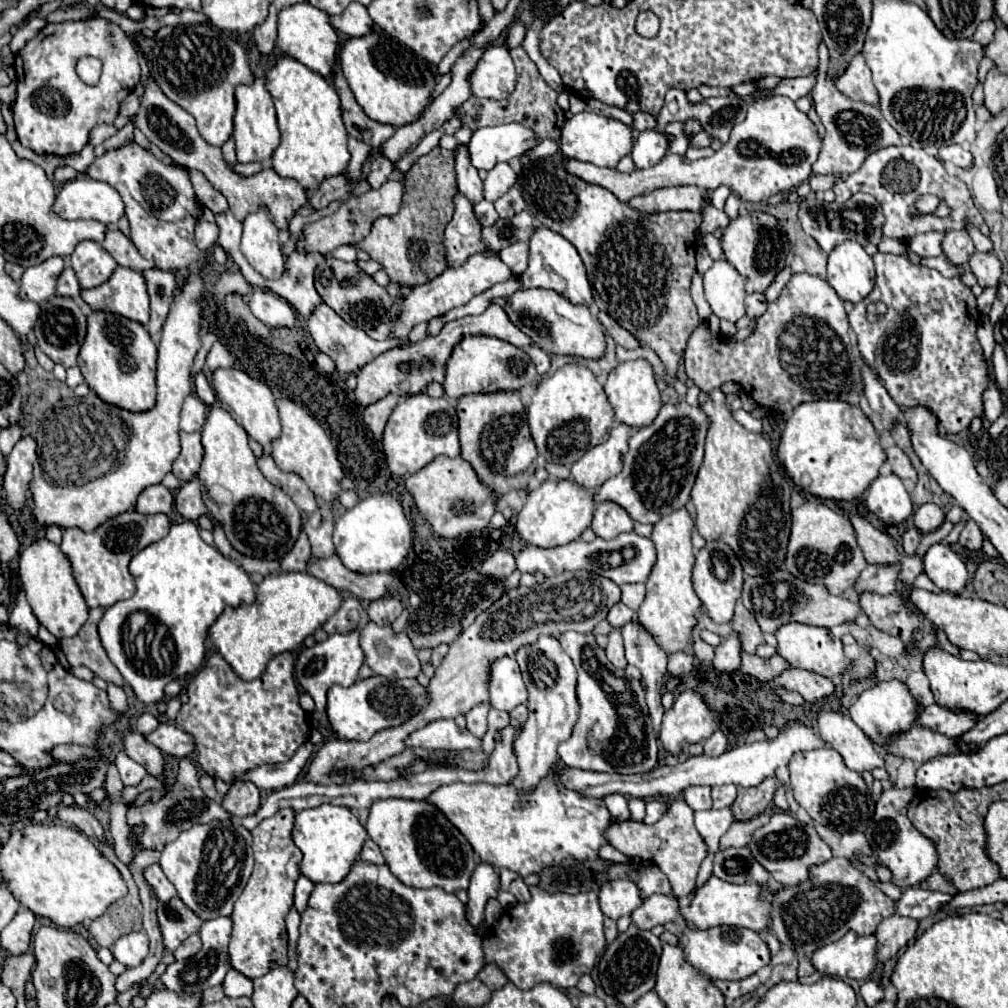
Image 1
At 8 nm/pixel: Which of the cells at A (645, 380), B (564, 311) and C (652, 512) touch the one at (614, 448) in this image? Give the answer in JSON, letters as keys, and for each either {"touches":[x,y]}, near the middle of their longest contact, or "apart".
{"A":{"touches":[626,423]},"B":"apart","C":{"touches":[622,464]}}

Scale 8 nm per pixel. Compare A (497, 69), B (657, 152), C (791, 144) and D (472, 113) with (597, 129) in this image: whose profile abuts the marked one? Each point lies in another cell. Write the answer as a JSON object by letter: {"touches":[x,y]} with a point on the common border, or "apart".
{"A":"apart","B":{"touches":[632,144]},"C":{"touches":[589,162]},"D":{"touches":[560,130]}}

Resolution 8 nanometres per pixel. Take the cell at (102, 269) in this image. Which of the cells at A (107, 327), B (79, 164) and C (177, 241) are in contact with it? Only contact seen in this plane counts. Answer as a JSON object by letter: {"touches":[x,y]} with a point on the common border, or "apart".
{"A":"apart","B":"apart","C":"apart"}

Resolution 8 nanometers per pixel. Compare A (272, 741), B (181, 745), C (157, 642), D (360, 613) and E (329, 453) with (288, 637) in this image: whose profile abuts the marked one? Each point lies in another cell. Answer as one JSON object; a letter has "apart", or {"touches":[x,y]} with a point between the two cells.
{"A":{"touches":[241,677]},"B":"apart","C":{"touches":[231,606]},"D":{"touches":[334,612]},"E":"apart"}

